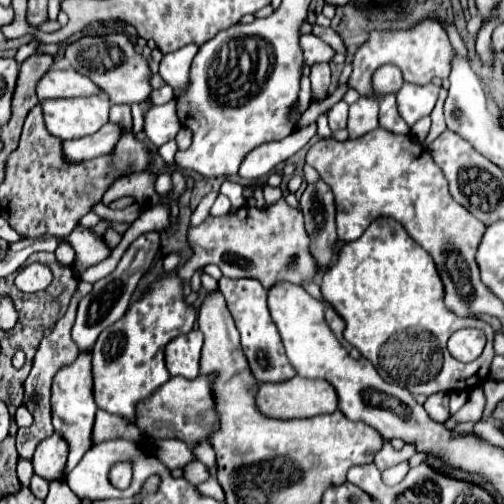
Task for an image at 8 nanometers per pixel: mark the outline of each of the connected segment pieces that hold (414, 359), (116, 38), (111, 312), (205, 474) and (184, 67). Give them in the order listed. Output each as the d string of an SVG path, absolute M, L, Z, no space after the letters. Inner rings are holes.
M378 217L378 221L368 225L368 229L364 231L360 239L356 239L354 243L344 243L334 263L322 275L320 287L322 287L324 303L332 305L332 309L336 309L336 313L340 313L340 317L346 323L344 339L350 345L354 345L362 353L362 357L372 361L372 365L378 369L378 375L386 383L402 385L414 395L416 393L432 395L440 391L450 393L450 391L474 389L486 381L490 373L490 363L496 355L492 347L494 329L486 321L480 321L480 319L456 317L444 307L444 285L438 277L432 257L392 217ZM462 327L478 327L488 337L488 343L482 355L472 363L456 361L446 349L448 337Z
M126 33L108 35L84 35L78 41L64 47L64 57L82 75L90 77L108 97L110 103L142 103L150 93L150 67L146 59L136 53Z
M144 233L140 235L130 247L128 251L124 253L124 257L120 259L118 267L104 279L96 281L94 283L94 289L80 301L80 307L78 307L78 315L76 315L76 323L74 323L74 329L72 329L72 339L74 343L78 345L80 353L90 353L98 335L108 327L112 325L114 321L118 321L126 309L128 309L128 303L130 303L130 297L140 281L140 277L148 271L148 267L152 265L156 253L160 249L160 235L158 233Z
M192 461L190 465L184 465L184 479L188 479L194 485L204 483L210 477L210 471L200 461Z
M186 45L174 53L164 55L160 67L162 67L162 79L174 89L174 93L182 91L186 87L188 81L188 71L190 71L190 63L194 59L198 51L198 45Z

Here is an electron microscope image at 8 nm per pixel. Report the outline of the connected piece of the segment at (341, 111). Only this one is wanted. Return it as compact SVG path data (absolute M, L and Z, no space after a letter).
M344 101L336 103L330 111L328 111L328 123L332 131L338 129L346 129L346 119L348 119L348 105Z

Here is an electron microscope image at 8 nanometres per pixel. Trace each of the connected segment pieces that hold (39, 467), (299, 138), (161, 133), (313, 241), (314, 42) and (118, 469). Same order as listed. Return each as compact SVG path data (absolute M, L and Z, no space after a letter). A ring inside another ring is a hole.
M56 433L46 441L40 441L32 457L34 473L46 481L64 481L64 467L68 457L68 445Z
M316 121L304 129L294 131L292 135L288 135L282 141L272 141L272 143L264 143L264 145L256 147L242 161L239 175L248 177L248 179L260 179L262 175L268 175L278 163L284 163L296 151L300 151L304 145L308 145L314 135L316 135ZM246 171L250 171L250 173L246 175Z
M172 99L166 105L152 107L144 117L144 131L156 147L162 147L164 143L172 141L176 137L176 133L180 131L180 121L176 121L174 105L176 103Z
M318 181L306 187L300 199L300 207L310 237L310 253L314 255L314 261L318 261L322 273L322 269L326 269L332 263L334 247L338 243L334 221L334 195L330 193L330 187L324 181Z
M302 35L300 45L304 49L304 59L308 61L308 67L330 61L334 57L334 49L326 45L322 39L318 39L316 35Z
M130 461L116 463L110 470L109 479L115 487L126 489L132 480L132 463Z

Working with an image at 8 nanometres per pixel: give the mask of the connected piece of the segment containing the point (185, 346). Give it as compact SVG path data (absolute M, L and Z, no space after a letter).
M192 329L186 335L172 339L166 345L166 367L172 375L182 375L186 379L198 377L198 361L202 349L202 331Z

